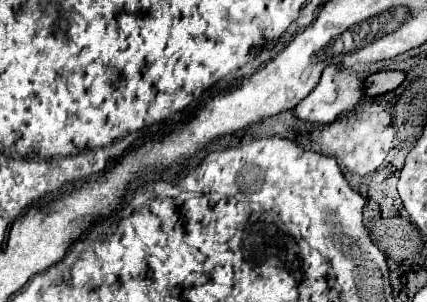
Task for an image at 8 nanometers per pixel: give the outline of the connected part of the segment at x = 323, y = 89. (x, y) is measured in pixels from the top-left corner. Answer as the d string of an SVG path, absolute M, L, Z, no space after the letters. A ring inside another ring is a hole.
M326 68L318 86L292 112L304 122L330 124L338 114L352 110L354 104L364 98L362 82L364 80L352 72L338 70L336 76L332 76L332 68Z

